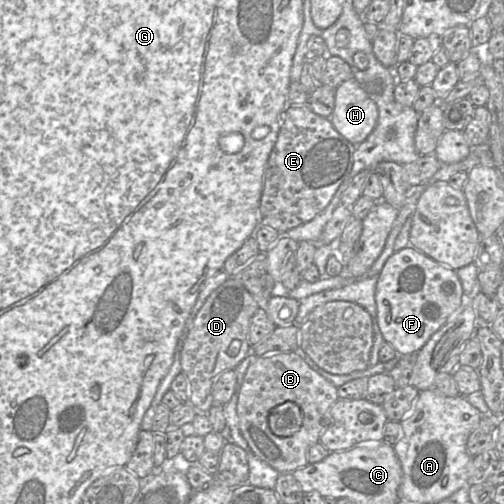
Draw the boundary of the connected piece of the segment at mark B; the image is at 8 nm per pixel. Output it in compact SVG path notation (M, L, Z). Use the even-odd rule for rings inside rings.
M286 352L258 357L247 368L243 382L238 390L236 411L239 418L239 429L256 457L279 473L292 473L308 464L307 452L311 446L319 443L321 432L325 426L325 416L338 399L337 387L314 371L298 353ZM284 402L295 403L302 413L302 424L299 430L289 437L275 435L268 425L270 411Z

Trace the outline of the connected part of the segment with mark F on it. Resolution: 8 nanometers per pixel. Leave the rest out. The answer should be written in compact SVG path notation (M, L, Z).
M408 246L392 254L378 275L375 291L377 323L386 343L400 356L415 355L465 303L455 270Z

